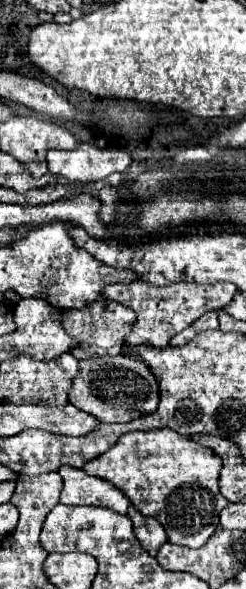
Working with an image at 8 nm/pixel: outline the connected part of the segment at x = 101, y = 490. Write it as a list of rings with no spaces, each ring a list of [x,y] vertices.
[[[62,465],[58,469],[64,481],[64,489],[60,501],[66,505],[98,505],[118,513],[126,513],[130,501],[116,487],[106,483],[104,479],[90,477],[82,469],[74,469],[70,465]]]

